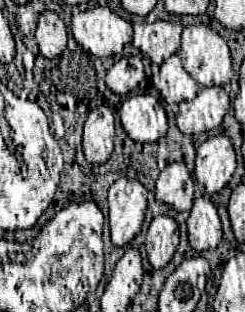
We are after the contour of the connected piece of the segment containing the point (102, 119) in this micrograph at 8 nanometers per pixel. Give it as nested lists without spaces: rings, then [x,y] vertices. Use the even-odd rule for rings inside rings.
[[[109,107],[93,109],[83,127],[85,159],[93,165],[105,163],[113,151],[113,139],[115,139],[115,127],[111,109]]]

